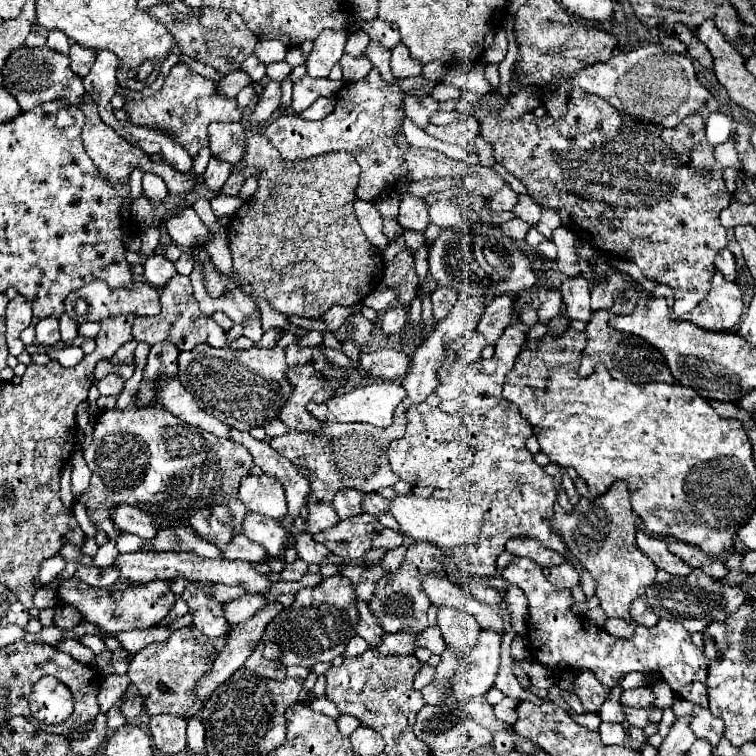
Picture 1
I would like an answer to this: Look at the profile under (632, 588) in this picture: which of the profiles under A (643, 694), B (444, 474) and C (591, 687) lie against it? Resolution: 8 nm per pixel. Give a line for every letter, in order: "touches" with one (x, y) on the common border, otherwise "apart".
A: apart
B: touches (582, 564)
C: apart

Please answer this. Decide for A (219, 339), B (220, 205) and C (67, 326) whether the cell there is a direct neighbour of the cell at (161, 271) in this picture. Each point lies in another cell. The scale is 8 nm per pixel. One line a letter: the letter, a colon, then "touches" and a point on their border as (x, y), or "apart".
A: touches (167, 282)
B: apart
C: apart

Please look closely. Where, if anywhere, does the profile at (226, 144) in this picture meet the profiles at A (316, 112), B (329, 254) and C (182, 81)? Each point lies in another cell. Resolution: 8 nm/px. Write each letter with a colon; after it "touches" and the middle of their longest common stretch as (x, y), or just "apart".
A: apart
B: touches (244, 151)
C: touches (219, 121)

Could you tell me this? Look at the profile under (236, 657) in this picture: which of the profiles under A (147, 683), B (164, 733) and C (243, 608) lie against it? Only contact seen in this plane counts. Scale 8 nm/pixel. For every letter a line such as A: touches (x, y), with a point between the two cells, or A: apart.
A: touches (209, 671)
B: apart
C: touches (250, 617)

